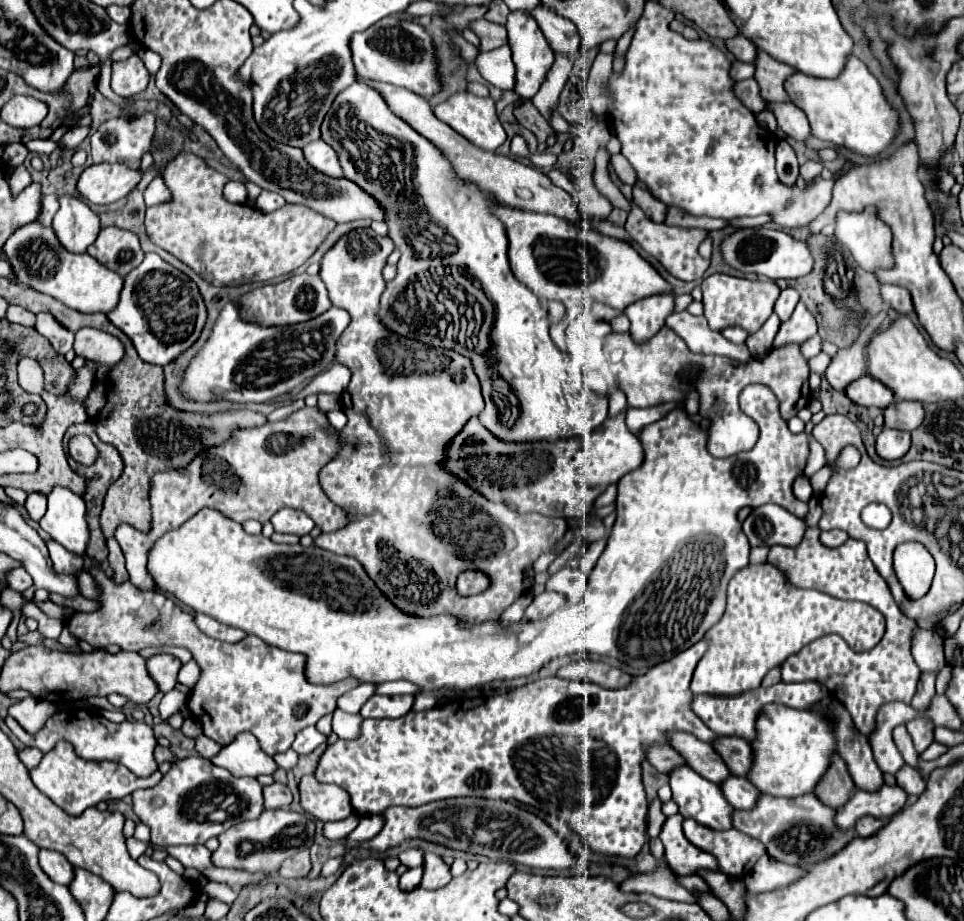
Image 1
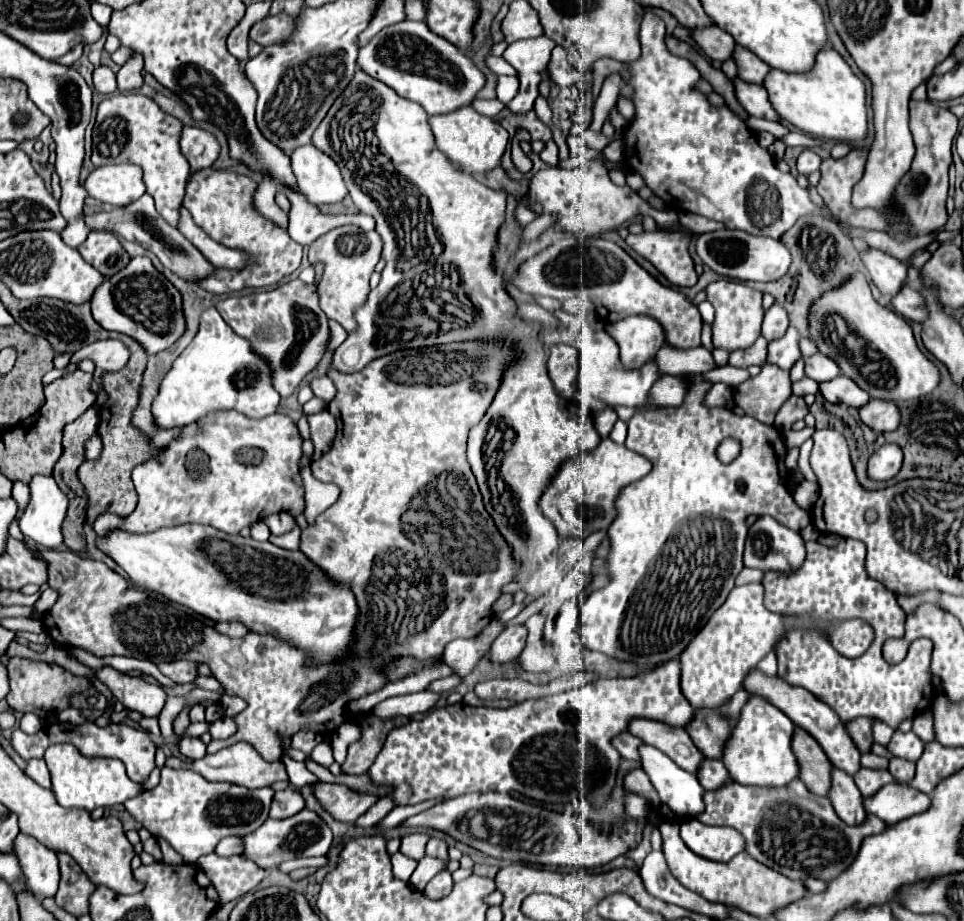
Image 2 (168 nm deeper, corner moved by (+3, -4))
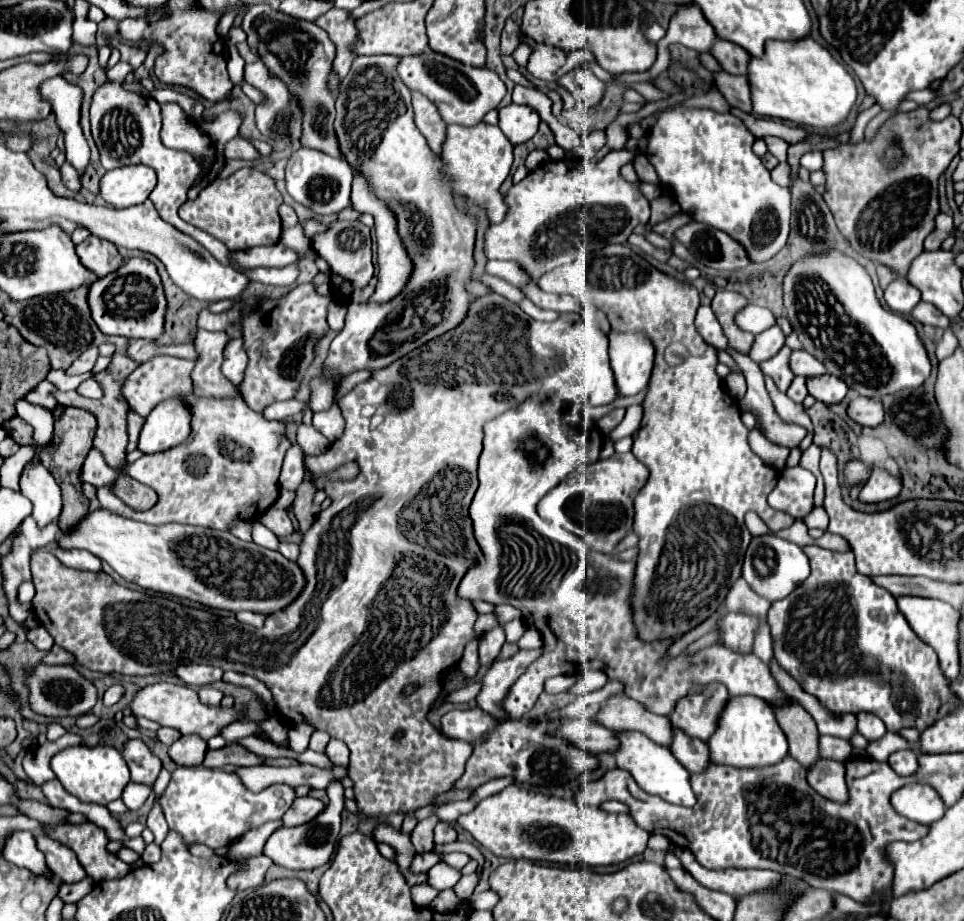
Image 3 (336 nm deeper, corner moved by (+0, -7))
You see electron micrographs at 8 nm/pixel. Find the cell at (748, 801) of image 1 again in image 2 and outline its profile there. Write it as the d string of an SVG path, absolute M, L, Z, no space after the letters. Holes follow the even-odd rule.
M703 759L701 767L697 771L697 781L701 783L703 789L713 791L713 789L719 789L721 785L725 785L729 781L729 773L721 761Z

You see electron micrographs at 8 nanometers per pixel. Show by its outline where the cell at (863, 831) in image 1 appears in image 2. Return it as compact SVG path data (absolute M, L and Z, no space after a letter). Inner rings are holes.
M833 767L831 789L829 789L827 797L831 799L835 813L843 821L847 821L847 825L859 825L865 821L867 813L863 809L863 797L851 775Z

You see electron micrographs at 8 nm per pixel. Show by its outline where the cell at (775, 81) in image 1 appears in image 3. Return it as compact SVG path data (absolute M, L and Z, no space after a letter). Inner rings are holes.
M716 40L712 54L728 74L738 74L746 76L748 74L748 64L750 64L750 54L744 52L744 48L728 42L728 40Z

